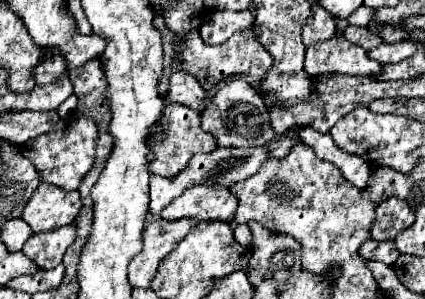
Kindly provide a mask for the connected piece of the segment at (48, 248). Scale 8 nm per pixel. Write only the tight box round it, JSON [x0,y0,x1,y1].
[23,223,75,269]

